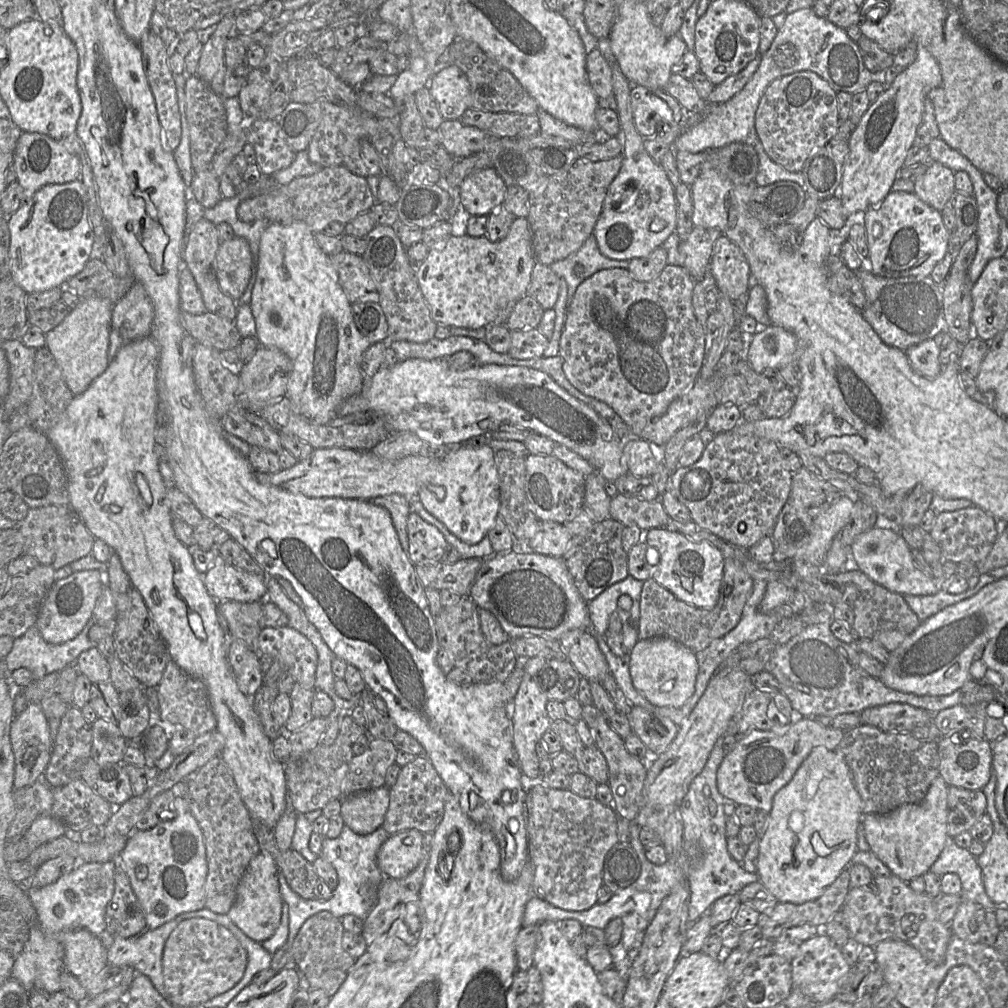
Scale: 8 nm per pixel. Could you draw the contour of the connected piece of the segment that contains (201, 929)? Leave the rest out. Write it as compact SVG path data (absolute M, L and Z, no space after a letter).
M201 917L181 921L165 942L162 956L166 999L175 1007L194 1006L231 989L243 976L247 952L224 926Z

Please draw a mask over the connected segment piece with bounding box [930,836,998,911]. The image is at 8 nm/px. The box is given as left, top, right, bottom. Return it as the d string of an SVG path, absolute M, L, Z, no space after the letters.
M951 836L947 837L944 849L930 871L940 876L946 873L957 874L961 880L963 896L981 904L986 911L996 911L998 906L985 891L977 858L968 849L957 846Z

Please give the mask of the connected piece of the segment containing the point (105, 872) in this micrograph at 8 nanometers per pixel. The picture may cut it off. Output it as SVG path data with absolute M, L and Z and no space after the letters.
M113 861L84 863L44 887L33 887L27 894L37 912L37 923L30 928L29 939L15 958L12 978L29 992L38 989L48 993L61 991L61 973L65 969L62 934L87 929L98 936L106 929L106 906L114 894Z

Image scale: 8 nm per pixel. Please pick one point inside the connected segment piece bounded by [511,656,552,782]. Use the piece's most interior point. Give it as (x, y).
(529, 716)

